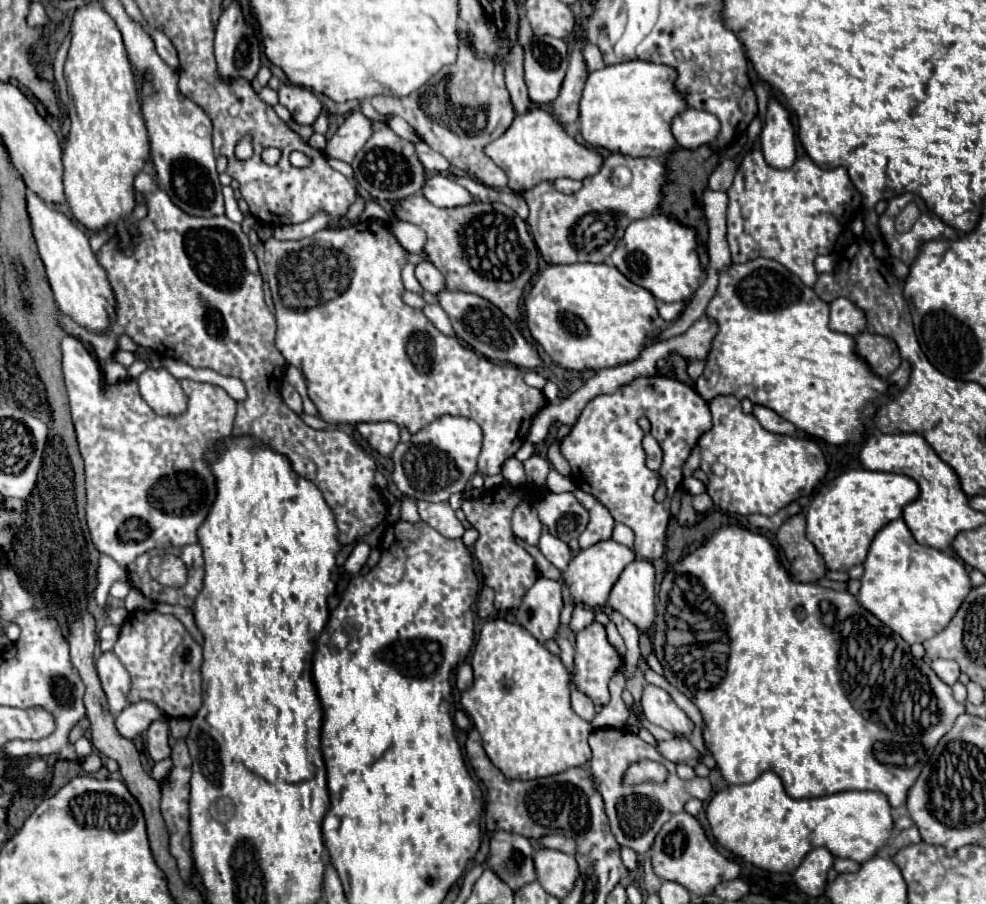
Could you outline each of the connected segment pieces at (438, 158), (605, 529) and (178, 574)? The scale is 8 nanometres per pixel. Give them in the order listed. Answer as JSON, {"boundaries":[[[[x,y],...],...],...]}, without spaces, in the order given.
{"boundaries":[[[[424,141],[414,143],[414,149],[416,149],[416,155],[428,173],[448,173],[450,163],[440,153],[434,153]]],[[[574,489],[572,493],[582,503],[582,507],[590,513],[590,523],[582,531],[582,535],[578,537],[580,547],[586,549],[586,547],[590,547],[590,545],[594,545],[598,541],[610,539],[612,531],[614,531],[614,519],[610,515],[610,511],[602,503],[598,503],[594,497],[590,497],[588,493],[584,493],[582,489]]],[[[158,555],[150,559],[150,577],[166,587],[184,587],[188,581],[188,569],[178,555]]]]}

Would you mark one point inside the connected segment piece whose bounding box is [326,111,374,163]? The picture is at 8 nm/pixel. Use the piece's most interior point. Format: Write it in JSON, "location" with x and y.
{"location":[354,132]}

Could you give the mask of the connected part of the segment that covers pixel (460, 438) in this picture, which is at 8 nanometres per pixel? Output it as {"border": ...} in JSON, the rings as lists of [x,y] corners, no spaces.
{"border":[[[442,415],[424,429],[420,429],[408,443],[398,443],[392,453],[394,471],[392,481],[414,501],[448,501],[450,495],[462,493],[472,479],[476,469],[476,459],[482,447],[482,429],[476,421],[468,417]]]}

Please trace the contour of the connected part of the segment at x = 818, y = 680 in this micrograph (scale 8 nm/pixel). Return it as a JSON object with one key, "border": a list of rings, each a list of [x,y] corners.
{"border":[[[722,527],[702,547],[680,559],[680,565],[676,565],[672,571],[664,575],[654,623],[656,623],[656,657],[664,669],[664,677],[670,685],[674,685],[700,709],[704,719],[704,729],[702,729],[704,745],[716,759],[722,777],[734,785],[750,783],[758,779],[760,773],[774,771],[782,779],[786,793],[794,799],[822,797],[846,789],[860,789],[860,791],[884,793],[890,801],[890,807],[896,809],[906,803],[908,789],[914,785],[922,767],[926,765],[928,761],[926,751],[932,751],[936,743],[952,729],[956,717],[966,711],[966,707],[952,697],[952,689],[922,659],[912,661],[910,645],[900,635],[892,633],[872,613],[860,607],[854,595],[850,595],[848,591],[834,591],[812,583],[808,585],[794,583],[788,577],[784,565],[780,563],[772,543],[764,535],[750,533],[748,529]]]}

